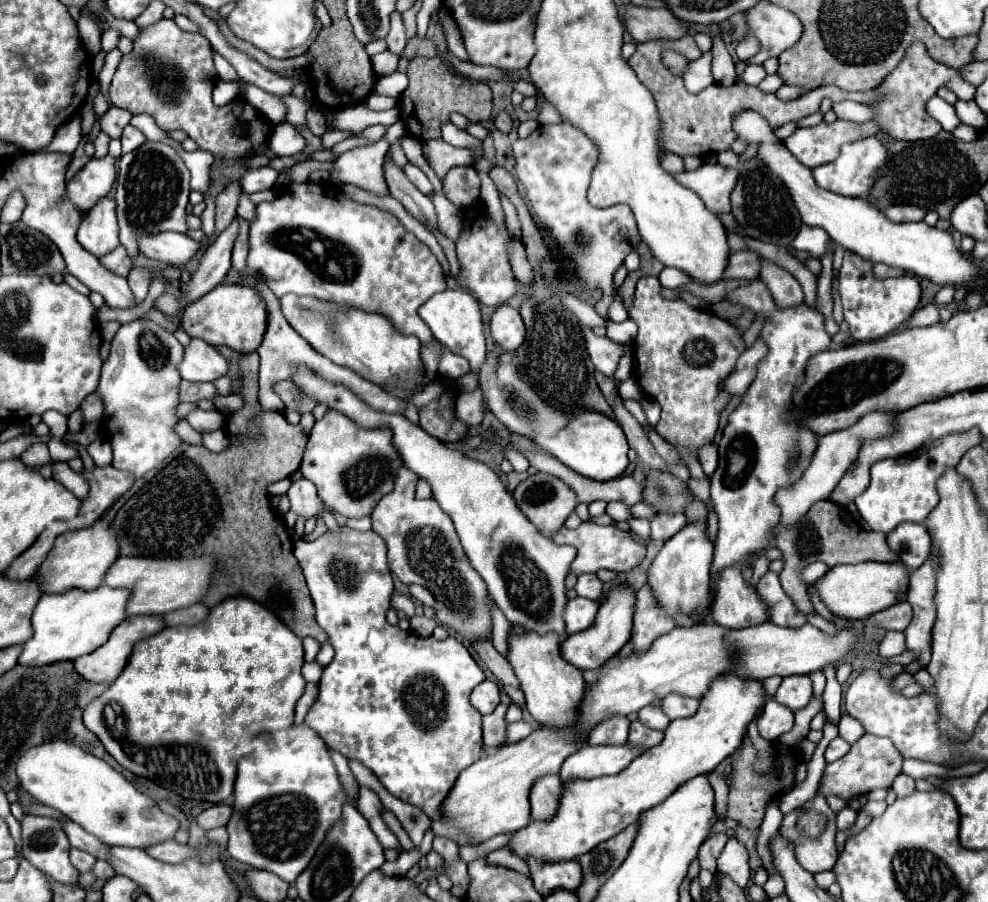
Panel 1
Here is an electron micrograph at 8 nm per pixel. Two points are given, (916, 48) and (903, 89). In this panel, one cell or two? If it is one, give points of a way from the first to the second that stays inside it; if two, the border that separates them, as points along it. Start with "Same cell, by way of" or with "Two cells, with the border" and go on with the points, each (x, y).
Same cell, by way of (906, 65)

